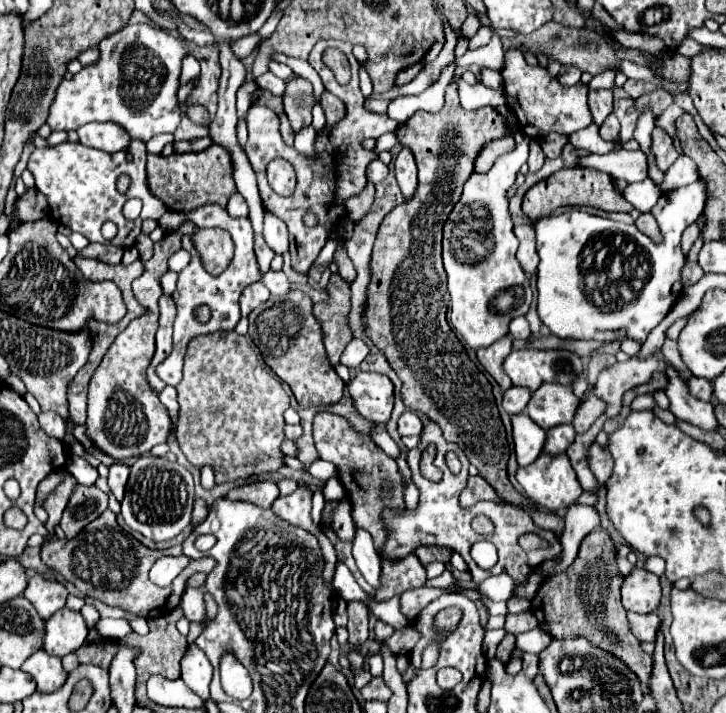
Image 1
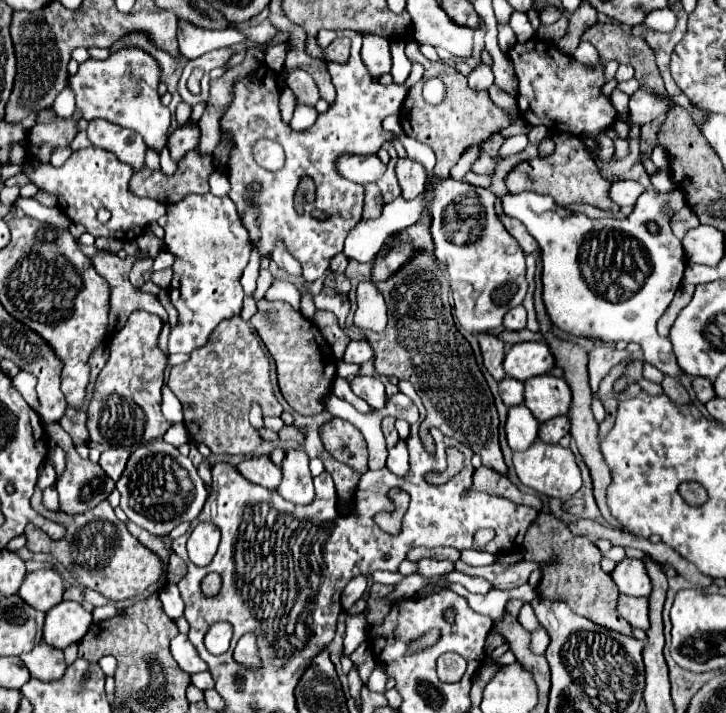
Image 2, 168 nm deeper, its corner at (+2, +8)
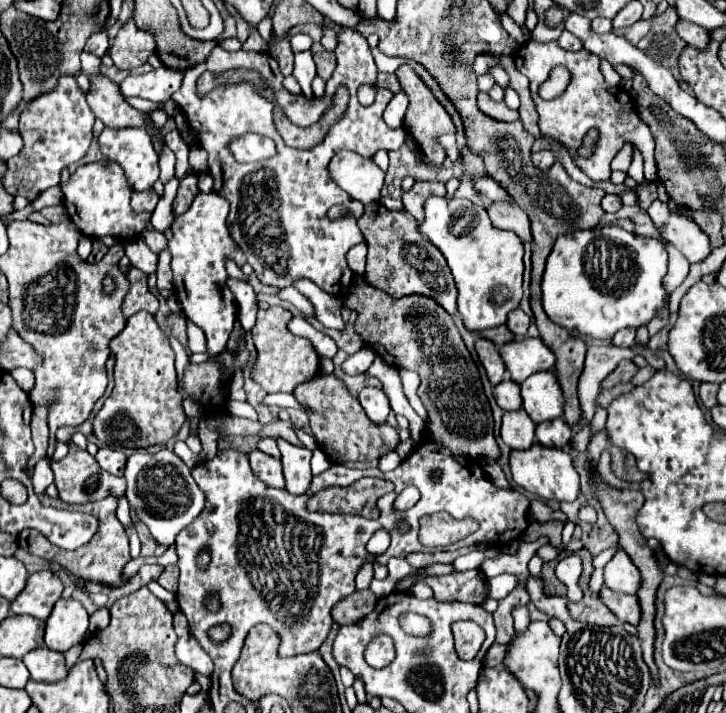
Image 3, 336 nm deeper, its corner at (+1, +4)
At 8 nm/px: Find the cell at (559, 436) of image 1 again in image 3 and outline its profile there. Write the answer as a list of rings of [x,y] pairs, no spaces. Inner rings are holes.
[[[554,418],[536,426],[536,440],[544,446],[566,448],[570,440],[570,428],[564,418]]]

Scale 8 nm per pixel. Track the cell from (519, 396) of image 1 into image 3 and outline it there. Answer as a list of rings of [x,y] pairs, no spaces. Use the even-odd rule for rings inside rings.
[[[502,380],[498,386],[494,386],[494,400],[498,406],[506,412],[510,410],[520,410],[522,408],[522,398],[520,398],[520,384],[512,380]]]

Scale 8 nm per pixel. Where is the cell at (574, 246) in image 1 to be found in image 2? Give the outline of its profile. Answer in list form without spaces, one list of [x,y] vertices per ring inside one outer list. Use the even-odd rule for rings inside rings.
[[[647,190],[639,196],[635,210],[625,220],[589,218],[581,212],[571,212],[567,208],[557,206],[551,196],[535,192],[521,192],[517,196],[507,194],[501,198],[501,202],[505,214],[521,220],[527,226],[529,234],[539,242],[543,260],[543,302],[551,322],[567,334],[583,336],[595,342],[619,342],[619,340],[637,342],[643,350],[645,362],[659,368],[665,376],[671,376],[681,382],[685,372],[675,360],[669,338],[661,338],[657,334],[655,324],[663,316],[665,308],[671,304],[683,280],[683,270],[687,266],[681,240],[677,240],[671,232],[671,216],[677,210],[681,210],[681,206],[687,206],[685,194],[681,194],[681,190],[673,192]],[[647,220],[653,220],[661,226],[661,232],[657,236],[651,236],[647,232],[645,228]]]

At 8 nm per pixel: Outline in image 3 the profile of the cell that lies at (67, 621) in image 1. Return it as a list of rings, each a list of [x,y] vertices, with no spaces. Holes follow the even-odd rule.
[[[58,600],[46,620],[44,644],[50,650],[66,652],[82,640],[88,630],[88,612],[78,600]]]

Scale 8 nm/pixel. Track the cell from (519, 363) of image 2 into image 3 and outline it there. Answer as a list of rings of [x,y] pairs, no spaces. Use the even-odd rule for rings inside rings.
[[[522,338],[500,346],[502,360],[514,382],[522,384],[528,376],[554,366],[552,350],[540,338]]]

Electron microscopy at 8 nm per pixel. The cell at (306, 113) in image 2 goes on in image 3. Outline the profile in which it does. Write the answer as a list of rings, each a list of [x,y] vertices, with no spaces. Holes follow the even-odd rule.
[[[304,50],[304,52],[296,52],[294,54],[294,78],[298,80],[298,84],[302,86],[302,94],[304,96],[312,96],[312,88],[310,88],[310,82],[312,78],[316,76],[316,66],[314,66],[314,60],[312,60],[312,54],[310,50]]]

